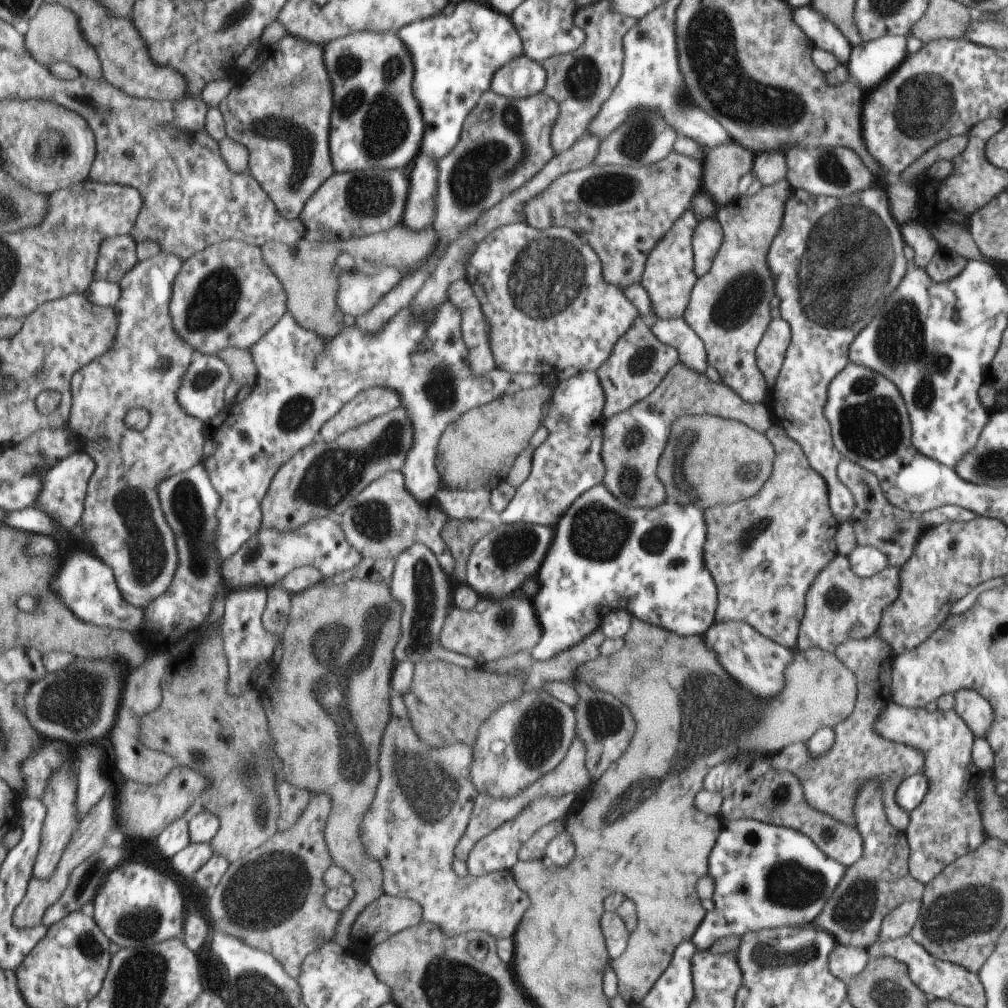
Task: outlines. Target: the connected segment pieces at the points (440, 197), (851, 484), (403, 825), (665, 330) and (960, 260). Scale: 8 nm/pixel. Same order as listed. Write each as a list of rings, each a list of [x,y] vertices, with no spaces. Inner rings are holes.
[[[487,91],[482,96],[480,103],[473,109],[469,119],[465,121],[464,133],[460,138],[460,143],[453,151],[449,152],[445,159],[437,162],[440,167],[438,168],[436,215],[433,226],[439,240],[439,248],[426,261],[420,262],[421,268],[416,273],[413,273],[391,292],[388,292],[377,307],[373,307],[372,311],[356,318],[358,329],[361,329],[364,333],[382,331],[391,319],[409,307],[415,296],[423,288],[426,280],[434,272],[434,268],[440,262],[441,254],[446,246],[458,239],[458,236],[464,234],[468,228],[476,226],[476,222],[483,212],[501,203],[506,195],[511,195],[525,186],[542,171],[542,168],[546,167],[546,164],[549,164],[549,161],[556,155],[556,150],[552,146],[552,129],[557,125],[560,111],[561,108],[557,101],[548,97],[544,92],[519,100],[498,95],[493,91]]]
[[[842,457],[837,467],[837,478],[846,486],[855,501],[855,512],[850,523],[855,528],[855,538],[860,545],[874,546],[890,558],[890,567],[901,568],[912,556],[915,544],[922,535],[918,516],[893,506],[881,490],[874,474],[862,469],[858,464]]]
[[[392,694],[389,704],[389,722],[386,729],[382,734],[382,748],[377,758],[377,766],[379,768],[380,781],[377,785],[376,796],[373,799],[371,806],[365,812],[363,819],[361,820],[360,828],[360,840],[364,844],[365,854],[377,861],[383,873],[383,893],[391,895],[392,897],[406,898],[416,901],[421,906],[424,913],[423,920],[426,923],[434,924],[444,930],[444,934],[450,937],[456,937],[464,933],[470,933],[475,931],[488,932],[494,939],[500,938],[515,938],[516,931],[522,929],[523,920],[526,920],[526,914],[528,908],[530,908],[530,899],[525,894],[524,890],[518,886],[514,877],[514,868],[508,868],[506,871],[490,872],[490,875],[485,876],[473,876],[467,875],[465,878],[458,877],[453,870],[453,863],[455,862],[455,849],[457,844],[461,841],[465,835],[465,831],[469,828],[470,818],[473,815],[473,809],[475,801],[480,793],[474,787],[473,782],[473,763],[474,763],[474,746],[467,746],[462,743],[454,743],[441,749],[428,748],[425,743],[422,742],[422,736],[418,736],[418,728],[414,728],[414,724],[411,724],[405,703],[403,702],[400,694]]]
[[[659,319],[652,324],[652,332],[663,344],[673,346],[680,354],[681,363],[698,373],[704,373],[709,365],[704,342],[680,319]]]
[[[939,246],[925,272],[934,282],[946,283],[961,275],[967,265],[968,260],[965,257]]]

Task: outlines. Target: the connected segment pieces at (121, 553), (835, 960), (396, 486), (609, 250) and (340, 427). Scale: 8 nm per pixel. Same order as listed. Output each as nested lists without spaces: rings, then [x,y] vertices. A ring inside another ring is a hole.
[[[163,253],[141,262],[126,276],[121,283],[123,296],[116,306],[120,328],[115,348],[102,359],[78,371],[73,379],[75,404],[69,424],[77,433],[82,450],[98,462],[97,472],[89,485],[83,520],[88,546],[92,546],[95,554],[115,569],[125,598],[142,609],[169,592],[181,564],[176,534],[162,510],[158,486],[164,478],[190,471],[203,463],[207,450],[206,422],[186,413],[180,402],[181,385],[197,356],[193,345],[174,327],[171,312],[174,285],[185,262],[176,254]],[[134,408],[146,409],[151,414],[151,423],[142,432],[132,430],[126,424],[126,416]]]
[[[838,944],[830,954],[828,969],[836,979],[848,986],[852,978],[859,976],[867,968],[869,960],[866,949]]]
[[[390,471],[381,478],[374,480],[357,497],[356,503],[346,512],[342,520],[342,526],[345,529],[346,537],[350,545],[362,552],[364,558],[396,560],[399,555],[415,543],[423,543],[433,550],[437,560],[441,562],[442,568],[450,575],[455,574],[457,567],[457,558],[450,553],[449,546],[445,542],[445,525],[452,518],[448,517],[434,500],[418,501],[405,488],[405,476],[401,471]]]
[[[673,151],[661,162],[646,167],[593,164],[563,175],[534,200],[530,200],[530,204],[524,210],[524,223],[534,229],[548,229],[554,225],[572,229],[597,252],[604,266],[606,282],[616,285],[625,292],[630,286],[641,283],[646,262],[653,249],[662,239],[665,239],[674,224],[689,210],[693,197],[702,188],[703,179],[702,161]]]
[[[383,387],[370,388],[360,392],[322,430],[320,441],[332,443],[341,439],[346,432],[370,423],[370,420],[401,407],[401,393]]]

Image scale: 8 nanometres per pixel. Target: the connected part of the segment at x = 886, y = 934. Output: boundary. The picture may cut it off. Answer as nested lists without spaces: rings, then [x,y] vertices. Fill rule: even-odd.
[[[914,900],[906,901],[894,911],[891,911],[882,924],[879,942],[884,943],[907,935],[910,936],[912,928],[918,921],[920,910],[920,900]]]

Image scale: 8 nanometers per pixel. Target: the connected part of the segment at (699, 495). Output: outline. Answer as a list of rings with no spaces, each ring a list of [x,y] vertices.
[[[689,415],[678,419],[672,427],[667,445],[664,448],[657,465],[657,476],[665,489],[668,500],[676,500],[678,504],[702,504],[702,508],[715,508],[720,504],[738,504],[739,501],[749,500],[752,496],[757,496],[772,475],[773,464],[776,462],[776,450],[772,442],[762,432],[755,432],[748,425],[738,420],[729,420],[725,417],[711,415]]]

